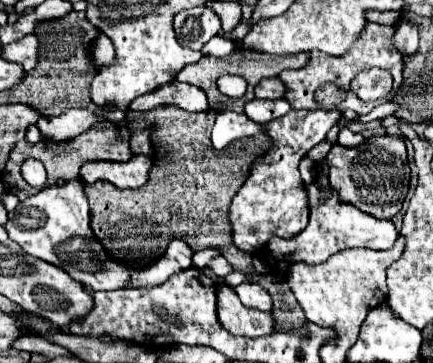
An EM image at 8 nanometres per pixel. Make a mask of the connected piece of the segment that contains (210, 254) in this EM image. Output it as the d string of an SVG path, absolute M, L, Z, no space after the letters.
M209 248L205 249L204 251L195 252L192 256L192 263L191 265L196 267L197 269L203 269L211 259L216 256L220 256L221 254L215 253L215 249Z

